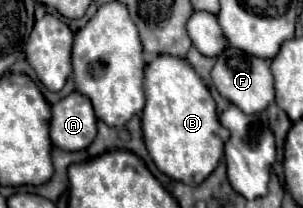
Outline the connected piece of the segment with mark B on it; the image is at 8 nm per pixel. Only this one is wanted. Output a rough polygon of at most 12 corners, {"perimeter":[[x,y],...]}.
{"perimeter":[[185,58],[145,68],[143,140],[173,180],[201,184],[229,132]]}

